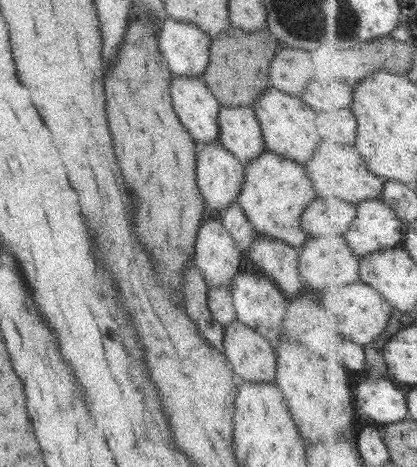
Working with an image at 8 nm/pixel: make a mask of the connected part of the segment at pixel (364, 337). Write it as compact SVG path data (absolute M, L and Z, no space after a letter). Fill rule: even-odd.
M356 282L356 284L336 290L336 296L334 296L334 290L328 290L328 296L322 296L322 304L328 304L328 310L334 310L334 304L336 304L336 310L340 316L340 332L348 340L358 342L358 344L374 342L388 328L394 309L389 300L378 292L378 289L370 288L370 285L363 282Z

